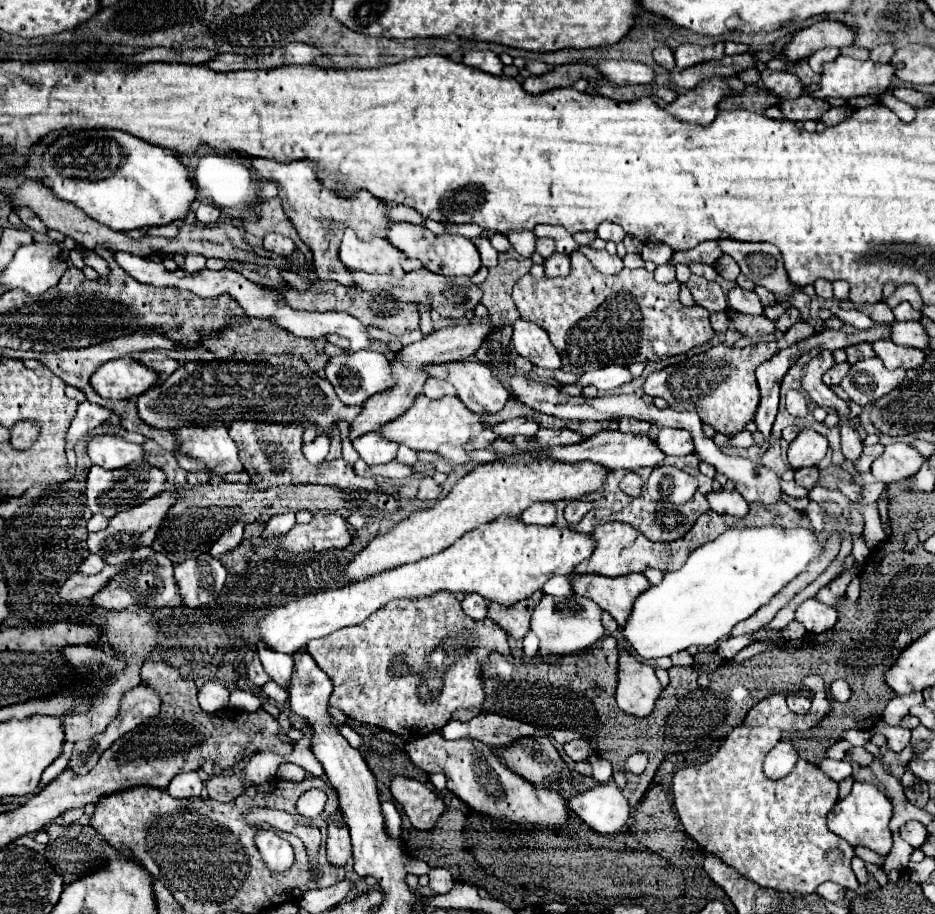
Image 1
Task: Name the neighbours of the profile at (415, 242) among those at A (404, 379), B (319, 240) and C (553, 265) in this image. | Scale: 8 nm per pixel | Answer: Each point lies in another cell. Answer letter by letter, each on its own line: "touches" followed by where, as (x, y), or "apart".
A: apart
B: touches (386, 230)
C: apart

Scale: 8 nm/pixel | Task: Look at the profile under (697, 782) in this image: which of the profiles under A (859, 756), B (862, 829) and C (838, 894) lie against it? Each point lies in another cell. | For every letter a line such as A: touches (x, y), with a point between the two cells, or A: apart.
A: apart
B: touches (833, 831)
C: touches (835, 883)

